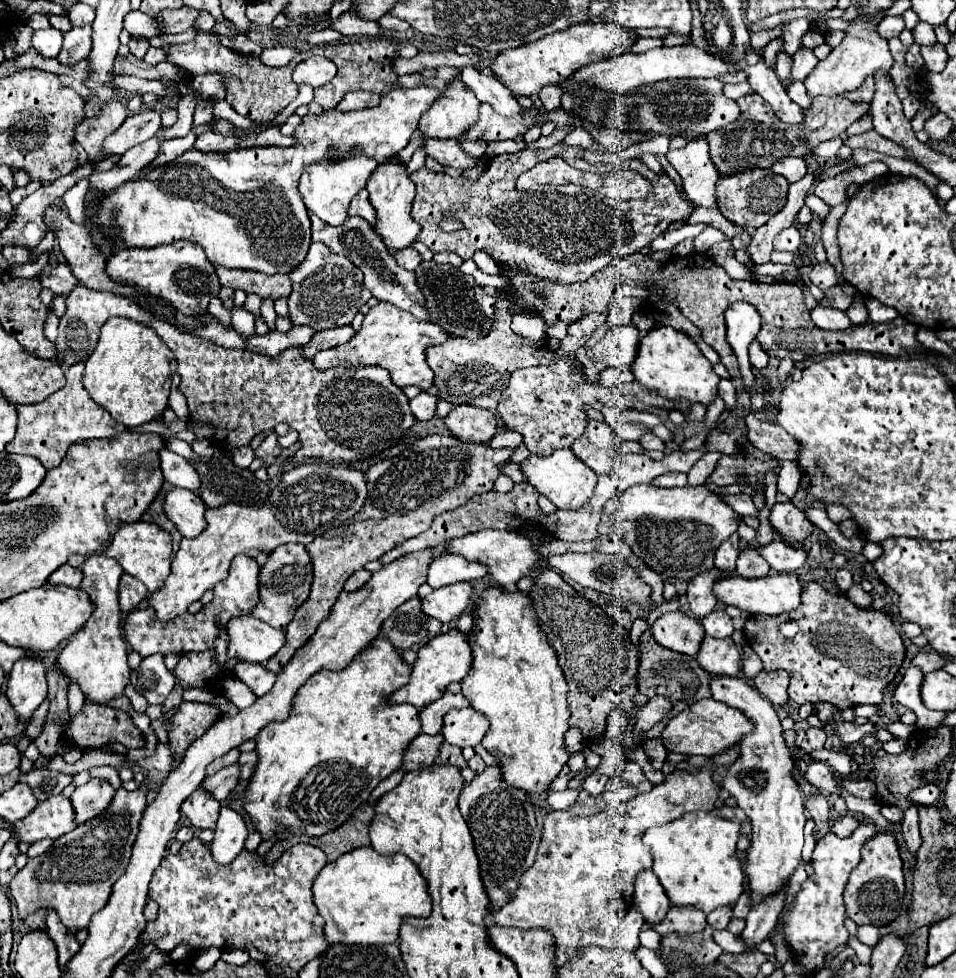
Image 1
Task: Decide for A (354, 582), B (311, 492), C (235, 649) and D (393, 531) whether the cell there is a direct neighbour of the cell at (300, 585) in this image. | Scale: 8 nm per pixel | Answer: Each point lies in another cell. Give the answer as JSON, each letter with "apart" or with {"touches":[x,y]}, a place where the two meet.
{"A":"apart","B":{"touches":[288,543]},"C":{"touches":[267,623]},"D":{"touches":[310,587]}}

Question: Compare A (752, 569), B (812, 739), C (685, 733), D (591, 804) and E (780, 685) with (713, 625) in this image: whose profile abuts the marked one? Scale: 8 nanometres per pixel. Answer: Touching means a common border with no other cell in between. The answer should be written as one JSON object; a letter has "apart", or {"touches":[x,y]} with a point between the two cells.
{"A":"apart","B":"apart","C":"apart","D":"apart","E":"apart"}

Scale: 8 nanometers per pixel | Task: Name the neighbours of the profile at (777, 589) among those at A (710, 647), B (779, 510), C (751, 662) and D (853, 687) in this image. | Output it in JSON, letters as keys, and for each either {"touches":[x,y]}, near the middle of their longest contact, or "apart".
{"A":"apart","B":"apart","C":"apart","D":{"touches":[784,612]}}

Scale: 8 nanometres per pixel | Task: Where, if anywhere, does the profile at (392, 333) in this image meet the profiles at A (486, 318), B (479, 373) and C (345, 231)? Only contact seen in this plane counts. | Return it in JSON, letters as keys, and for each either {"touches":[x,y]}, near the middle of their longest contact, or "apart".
{"A":{"touches":[439,327]},"B":{"touches":[426,358]},"C":{"touches":[404,309]}}

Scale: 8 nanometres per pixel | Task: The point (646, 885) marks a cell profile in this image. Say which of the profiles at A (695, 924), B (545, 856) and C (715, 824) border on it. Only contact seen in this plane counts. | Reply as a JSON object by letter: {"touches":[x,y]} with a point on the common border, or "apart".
{"A":{"touches":[662,918]},"B":{"touches":[634,882]},"C":{"touches":[662,886]}}

